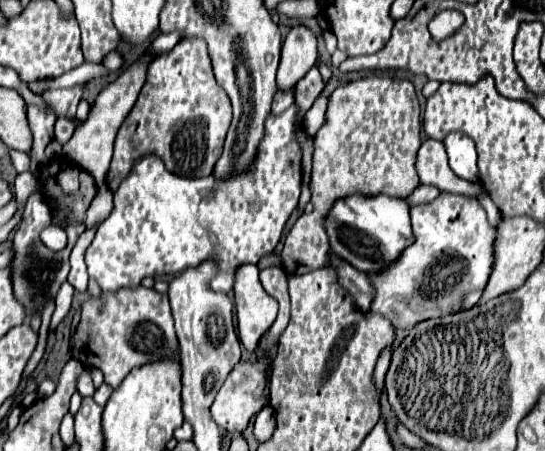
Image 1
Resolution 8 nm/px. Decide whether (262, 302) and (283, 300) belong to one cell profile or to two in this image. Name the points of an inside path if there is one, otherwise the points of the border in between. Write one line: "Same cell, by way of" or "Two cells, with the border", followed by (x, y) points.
Two cells, with the border (259, 270), (259, 280), (262, 287), (279, 305), (274, 324), (261, 338), (259, 344)

